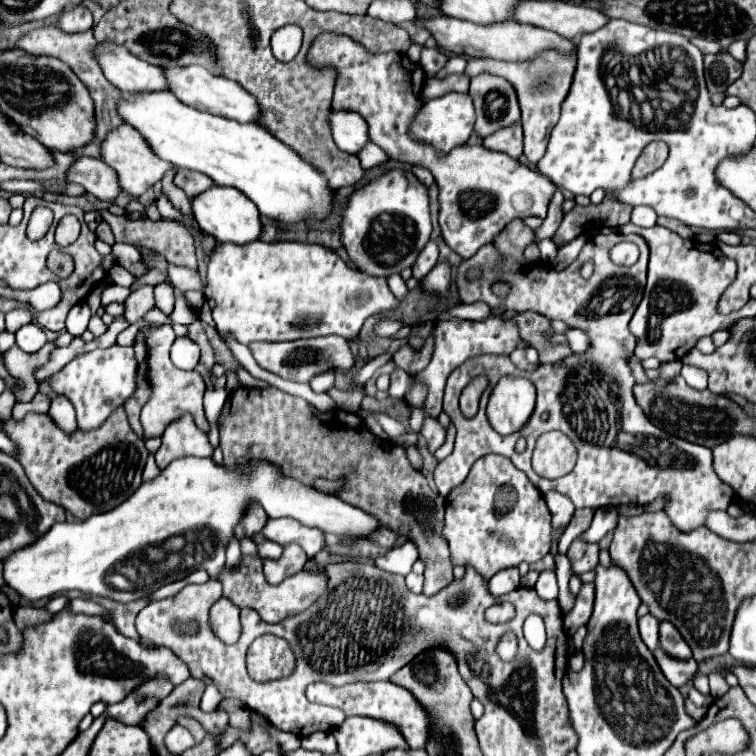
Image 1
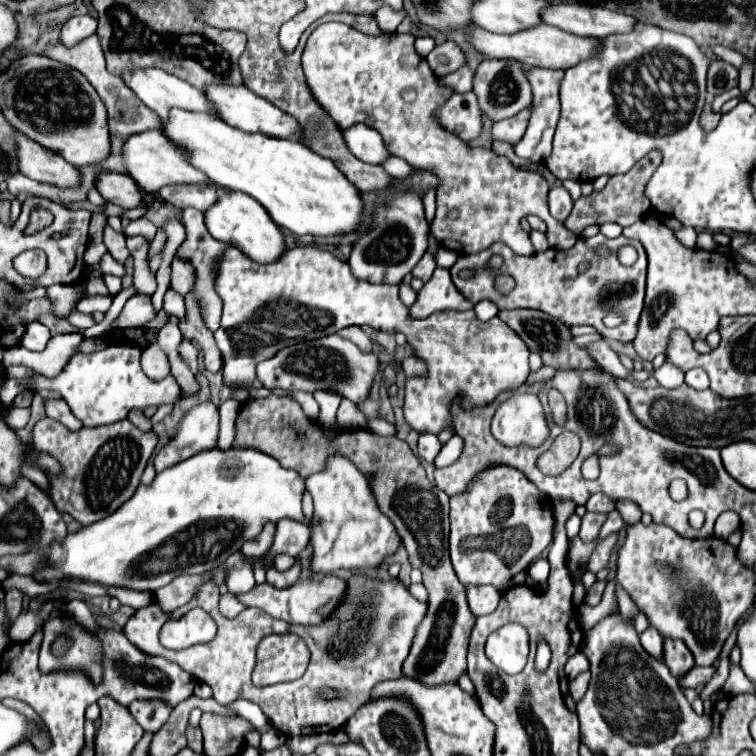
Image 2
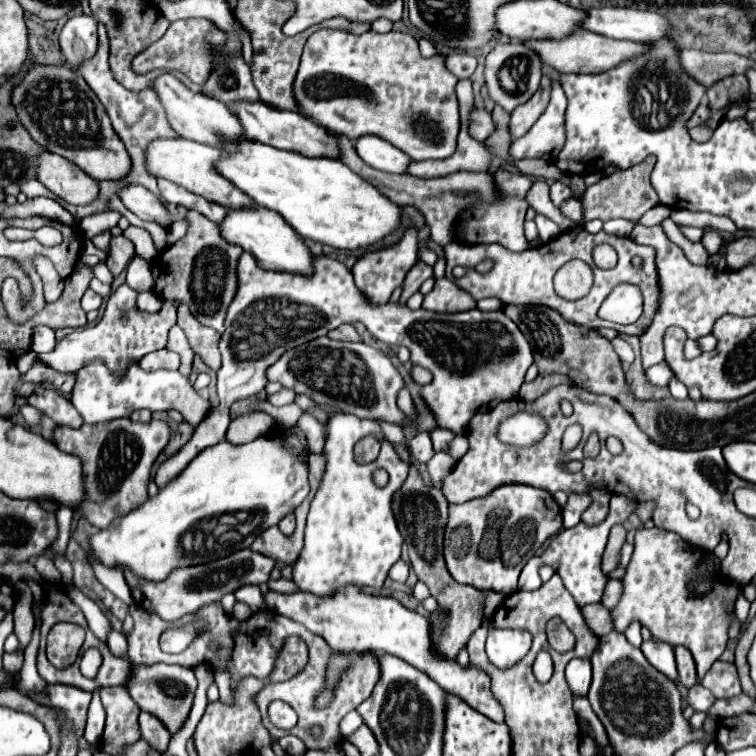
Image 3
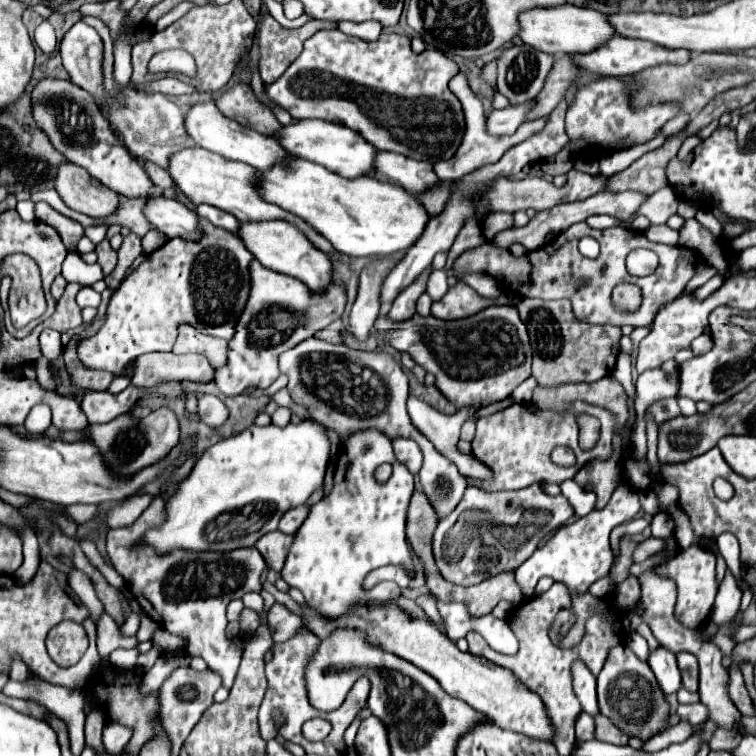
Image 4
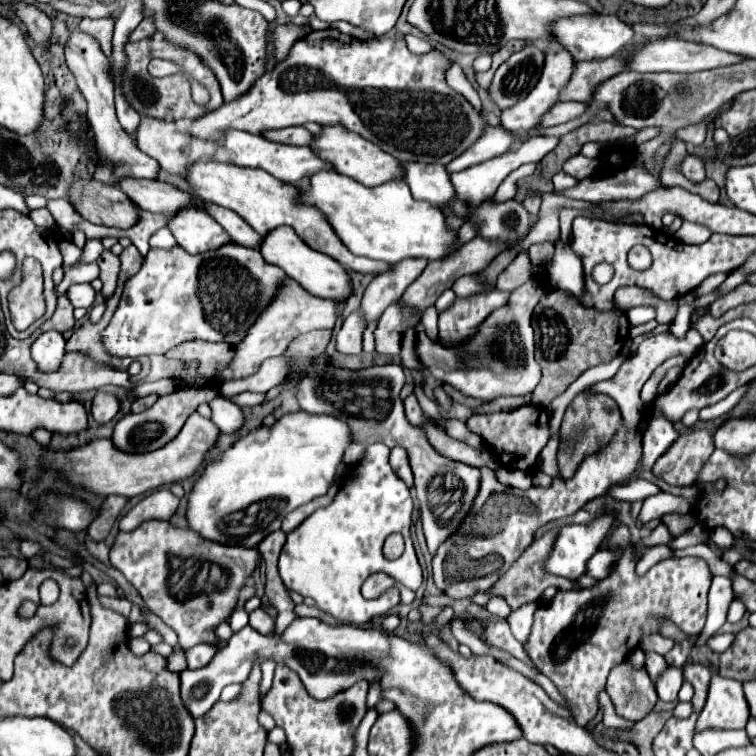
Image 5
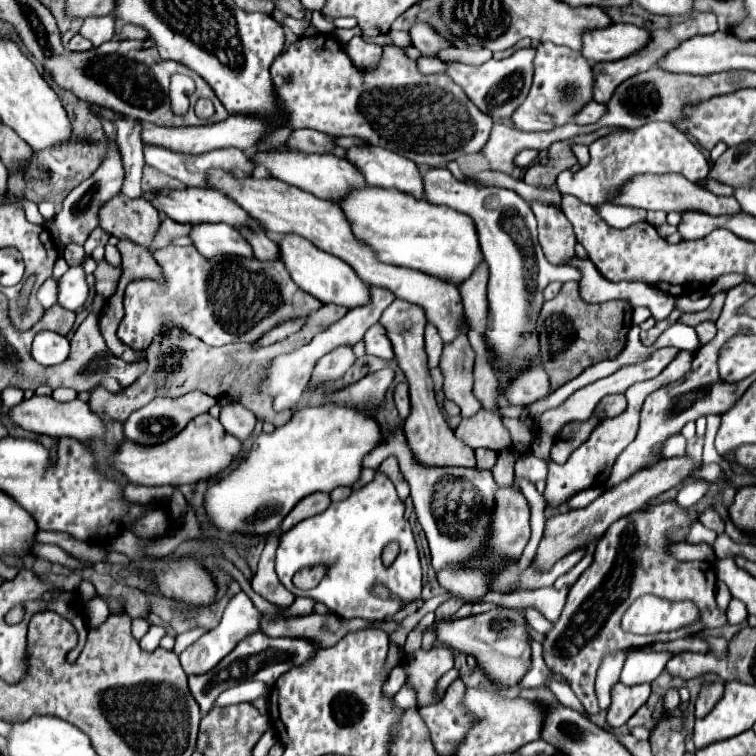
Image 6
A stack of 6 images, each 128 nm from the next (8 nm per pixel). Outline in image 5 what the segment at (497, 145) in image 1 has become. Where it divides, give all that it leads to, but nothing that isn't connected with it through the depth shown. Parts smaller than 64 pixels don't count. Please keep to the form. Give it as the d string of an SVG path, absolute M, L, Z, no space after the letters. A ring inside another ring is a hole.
M626 52L606 58L606 60L588 60L588 62L576 62L574 72L568 80L568 84L562 88L558 102L586 102L592 96L592 88L596 88L596 82L608 80L608 76L614 76L616 72L624 70Z

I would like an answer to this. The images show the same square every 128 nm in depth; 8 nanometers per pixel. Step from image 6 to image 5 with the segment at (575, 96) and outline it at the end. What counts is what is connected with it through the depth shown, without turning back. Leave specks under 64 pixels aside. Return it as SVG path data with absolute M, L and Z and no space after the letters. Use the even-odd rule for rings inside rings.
M548 48L546 52L546 66L540 76L536 88L512 108L502 110L500 126L508 128L510 132L528 132L532 130L544 112L556 102L560 88L566 84L568 76L572 76L574 60L568 52L560 52L560 48Z

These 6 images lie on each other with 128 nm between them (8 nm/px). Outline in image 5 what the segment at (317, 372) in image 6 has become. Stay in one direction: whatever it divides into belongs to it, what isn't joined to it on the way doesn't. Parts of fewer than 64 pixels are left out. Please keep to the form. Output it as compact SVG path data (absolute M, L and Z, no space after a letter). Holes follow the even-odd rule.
M356 308L342 324L342 330L336 336L336 348L344 354L358 354L362 352L362 332L366 330L364 314Z

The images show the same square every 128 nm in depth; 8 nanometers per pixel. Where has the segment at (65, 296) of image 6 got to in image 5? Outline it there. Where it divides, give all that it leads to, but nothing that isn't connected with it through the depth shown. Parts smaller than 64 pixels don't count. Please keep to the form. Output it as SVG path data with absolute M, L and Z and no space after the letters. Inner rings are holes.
M92 238L86 242L84 246L84 254L82 254L82 260L80 264L86 264L86 262L96 262L96 258L102 254L102 240L100 238ZM74 284L68 288L66 294L68 294L74 308L90 308L96 298L96 292L90 284Z

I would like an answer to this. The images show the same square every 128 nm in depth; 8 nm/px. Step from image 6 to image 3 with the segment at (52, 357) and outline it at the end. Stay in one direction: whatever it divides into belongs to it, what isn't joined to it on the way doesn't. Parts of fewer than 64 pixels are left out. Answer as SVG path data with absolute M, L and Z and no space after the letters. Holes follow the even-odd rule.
M48 326L34 328L32 344L30 344L30 350L32 352L36 352L36 354L50 352L54 346L56 346L56 338L54 338L54 330L52 328L48 328Z

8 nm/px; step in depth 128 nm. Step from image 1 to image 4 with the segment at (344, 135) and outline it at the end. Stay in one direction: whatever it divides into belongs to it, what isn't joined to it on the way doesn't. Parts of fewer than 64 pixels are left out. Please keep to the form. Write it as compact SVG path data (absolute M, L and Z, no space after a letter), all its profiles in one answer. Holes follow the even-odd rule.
M376 150L374 168L384 178L404 186L410 192L422 192L432 184L438 184L436 174L432 172L432 164L424 160L412 160L408 156L400 156L396 152Z

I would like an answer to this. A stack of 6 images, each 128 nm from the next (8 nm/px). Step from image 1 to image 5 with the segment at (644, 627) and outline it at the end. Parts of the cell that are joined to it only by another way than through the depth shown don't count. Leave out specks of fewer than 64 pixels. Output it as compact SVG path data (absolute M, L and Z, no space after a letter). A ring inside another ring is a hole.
M668 664L666 670L660 674L660 678L656 680L656 692L658 692L658 698L664 700L664 702L674 702L678 698L678 690L684 682L684 676L682 676L682 670Z

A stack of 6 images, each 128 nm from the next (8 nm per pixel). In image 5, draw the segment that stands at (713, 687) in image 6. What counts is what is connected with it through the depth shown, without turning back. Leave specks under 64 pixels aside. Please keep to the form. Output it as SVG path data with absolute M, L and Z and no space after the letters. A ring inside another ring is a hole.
M686 664L684 666L684 678L694 686L694 710L696 714L700 712L700 708L704 708L704 700L708 694L708 678L710 678L710 670L702 664Z

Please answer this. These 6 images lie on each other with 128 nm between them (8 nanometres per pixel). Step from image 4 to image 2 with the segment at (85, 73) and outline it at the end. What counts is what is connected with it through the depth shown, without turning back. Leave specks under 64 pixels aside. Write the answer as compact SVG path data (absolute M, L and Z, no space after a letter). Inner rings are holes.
M86 14L86 16L72 16L62 26L60 42L68 44L68 46L78 44L80 40L84 40L86 36L92 36L96 32L96 24L98 24L96 18L92 18L90 14Z

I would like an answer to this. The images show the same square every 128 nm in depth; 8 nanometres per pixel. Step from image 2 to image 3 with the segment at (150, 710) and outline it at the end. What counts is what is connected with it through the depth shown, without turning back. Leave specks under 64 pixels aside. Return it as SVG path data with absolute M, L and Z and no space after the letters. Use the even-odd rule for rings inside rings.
M140 712L140 732L142 732L142 738L148 740L148 744L152 744L162 754L166 752L170 742L170 732L154 714Z

